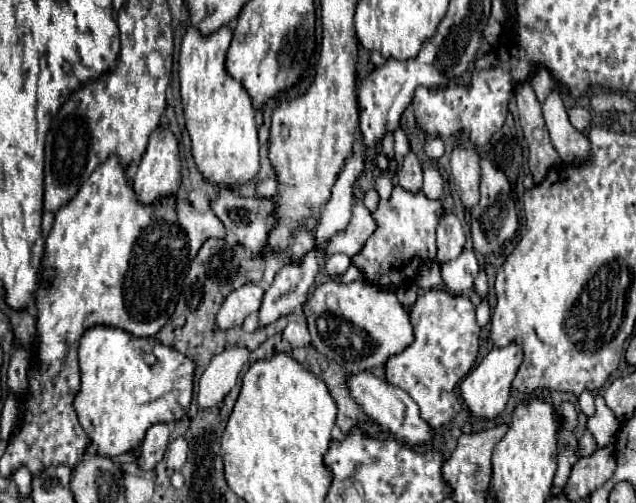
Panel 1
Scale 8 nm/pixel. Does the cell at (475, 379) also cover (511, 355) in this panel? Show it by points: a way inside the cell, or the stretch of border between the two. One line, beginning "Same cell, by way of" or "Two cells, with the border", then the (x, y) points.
Same cell, by way of (491, 365)

